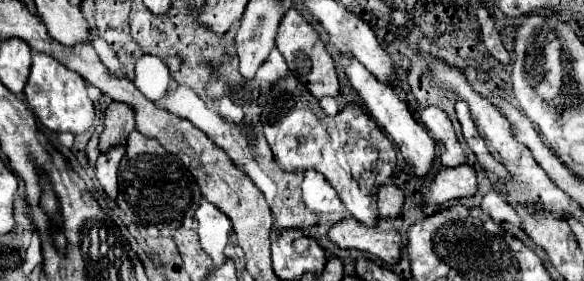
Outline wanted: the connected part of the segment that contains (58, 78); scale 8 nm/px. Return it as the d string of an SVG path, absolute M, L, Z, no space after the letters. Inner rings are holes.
M33 52L33 64L31 64L31 74L25 84L25 96L27 104L33 110L33 114L41 120L43 126L47 126L53 132L71 132L71 134L83 134L95 118L93 102L87 98L85 90L85 80L81 74L67 70L65 64L59 64L55 58Z

